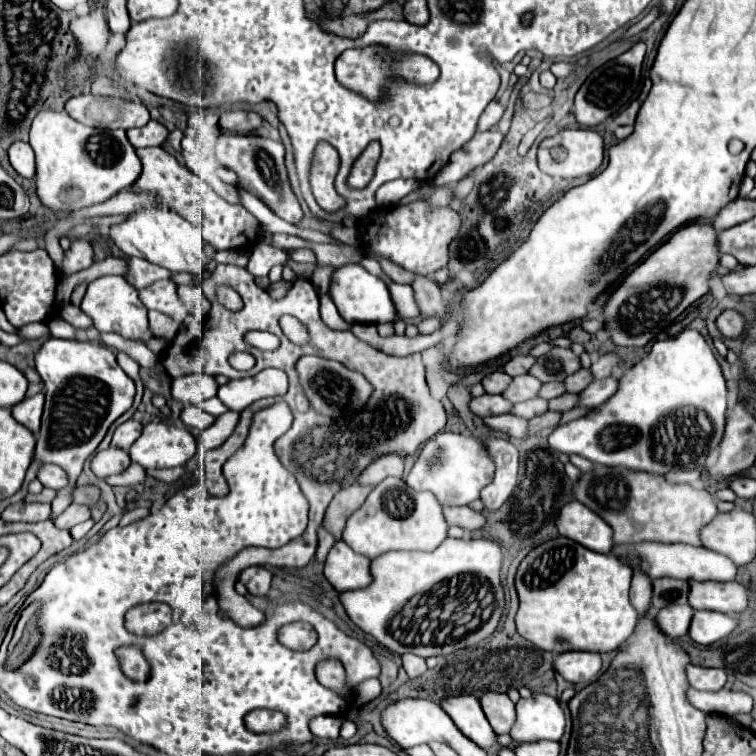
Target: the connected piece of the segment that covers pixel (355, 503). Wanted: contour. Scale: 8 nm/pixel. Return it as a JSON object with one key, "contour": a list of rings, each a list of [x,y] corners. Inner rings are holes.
{"contour":[[[352,484],[348,488],[342,488],[334,500],[330,502],[330,506],[326,508],[326,516],[324,516],[324,526],[336,536],[336,540],[340,540],[344,524],[348,520],[348,516],[352,512],[356,512],[364,500],[368,498],[368,494],[372,492],[370,486],[362,486],[362,484]]]}

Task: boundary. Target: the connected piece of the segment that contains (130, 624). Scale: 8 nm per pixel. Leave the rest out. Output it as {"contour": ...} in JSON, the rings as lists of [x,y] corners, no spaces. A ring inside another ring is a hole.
{"contour":[[[140,604],[126,614],[126,628],[136,634],[158,634],[172,622],[166,604]]]}

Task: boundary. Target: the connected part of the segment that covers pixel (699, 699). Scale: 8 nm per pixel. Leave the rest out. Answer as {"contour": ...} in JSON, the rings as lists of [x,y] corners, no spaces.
{"contour":[[[694,688],[688,690],[690,702],[706,712],[720,712],[720,714],[750,713],[752,711],[752,696],[746,692],[732,692],[732,690],[718,690],[718,692],[698,692]]]}

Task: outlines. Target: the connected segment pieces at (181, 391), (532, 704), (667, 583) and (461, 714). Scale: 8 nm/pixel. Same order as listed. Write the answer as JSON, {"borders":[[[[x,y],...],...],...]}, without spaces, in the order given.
{"borders":[[[[188,374],[172,380],[172,398],[182,404],[200,404],[216,396],[218,384],[208,374]]],[[[536,694],[528,700],[520,698],[516,704],[516,714],[518,718],[510,732],[516,742],[560,740],[564,734],[564,712],[558,700],[548,694]]],[[[658,578],[652,582],[654,594],[652,594],[652,608],[660,610],[668,604],[686,604],[688,602],[688,590],[690,584],[686,580],[676,578]]],[[[450,696],[440,702],[444,712],[454,720],[464,736],[476,742],[480,748],[490,750],[496,746],[496,732],[488,724],[480,702],[474,696]]]]}

